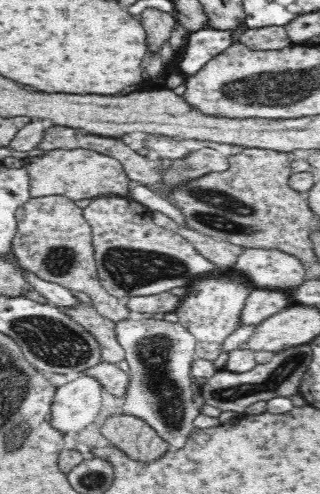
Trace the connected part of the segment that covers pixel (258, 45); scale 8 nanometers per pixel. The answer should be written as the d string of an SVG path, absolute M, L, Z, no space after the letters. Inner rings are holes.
M268 26L256 29L248 27L238 41L256 51L284 49L292 43L284 26Z

